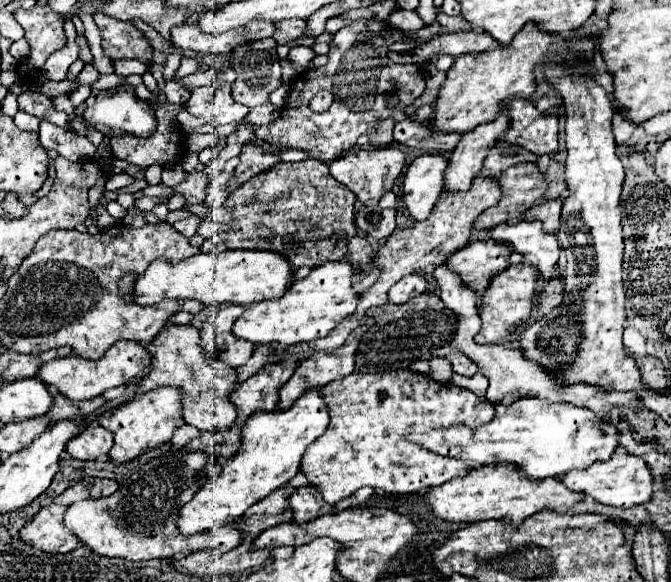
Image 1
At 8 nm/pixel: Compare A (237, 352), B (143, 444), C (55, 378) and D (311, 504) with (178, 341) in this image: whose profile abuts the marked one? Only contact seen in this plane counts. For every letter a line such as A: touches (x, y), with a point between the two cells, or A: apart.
A: touches (223, 361)
B: touches (178, 389)
C: touches (150, 364)
D: apart

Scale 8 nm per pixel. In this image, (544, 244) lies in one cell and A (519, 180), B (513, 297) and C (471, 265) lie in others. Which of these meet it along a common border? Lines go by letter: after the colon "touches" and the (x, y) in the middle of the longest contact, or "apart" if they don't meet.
A: touches (510, 222)
B: touches (536, 268)
C: touches (503, 242)

